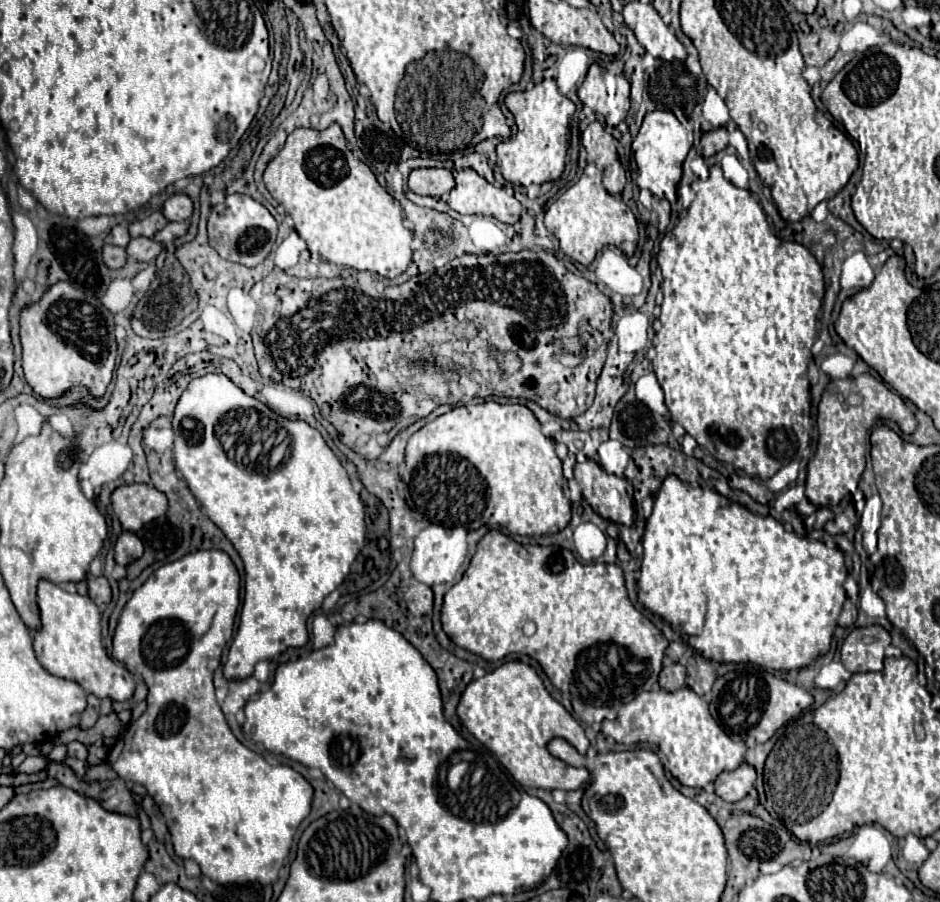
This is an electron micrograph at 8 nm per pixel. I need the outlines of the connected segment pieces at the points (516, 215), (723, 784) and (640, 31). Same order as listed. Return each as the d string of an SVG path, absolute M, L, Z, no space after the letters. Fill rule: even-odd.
M472 168L454 172L456 186L450 192L448 206L458 214L488 214L504 224L520 220L522 206L512 192L486 182Z
M742 762L736 770L722 772L714 782L714 790L722 800L738 802L754 788L754 780L756 780L756 770L750 764Z
M630 2L622 10L626 26L636 34L638 42L656 58L662 60L684 60L684 44L674 36L674 32L664 24L662 16L652 4Z

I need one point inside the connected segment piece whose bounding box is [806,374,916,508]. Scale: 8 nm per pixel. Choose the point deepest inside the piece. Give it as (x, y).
(834, 472)

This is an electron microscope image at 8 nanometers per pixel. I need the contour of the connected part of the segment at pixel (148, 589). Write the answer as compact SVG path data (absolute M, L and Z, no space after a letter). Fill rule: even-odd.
M198 550L198 552L190 552L184 558L164 564L162 568L158 568L136 592L134 596L128 600L128 604L122 610L122 616L118 620L116 632L114 632L114 658L122 660L126 666L134 666L136 672L142 676L142 680L148 684L148 708L146 712L134 720L128 730L124 732L124 736L116 742L116 746L110 750L106 764L124 780L142 784L146 788L146 792L154 798L154 802L160 806L170 836L172 836L172 844L174 844L174 852L180 858L190 858L196 860L200 864L200 870L204 876L208 876L212 882L216 884L246 884L246 882L260 882L262 886L272 884L278 878L280 868L284 866L284 860L290 854L292 848L292 838L294 832L298 830L298 826L302 824L302 820L310 814L310 806L312 806L312 796L314 796L314 788L310 786L310 782L298 774L296 770L292 770L290 766L270 766L260 754L254 754L250 748L246 748L244 744L240 744L236 740L236 736L232 734L218 702L214 696L214 684L212 684L212 674L214 674L214 662L220 662L222 658L222 650L226 646L226 642L232 638L232 628L234 628L234 618L236 618L236 610L240 604L240 576L236 566L232 564L230 556L222 550Z

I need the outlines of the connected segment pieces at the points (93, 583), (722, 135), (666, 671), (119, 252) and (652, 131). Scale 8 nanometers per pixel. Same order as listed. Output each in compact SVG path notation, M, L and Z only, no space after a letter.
M88 576L88 596L98 604L108 604L112 600L112 590L110 590L110 584L108 580L102 576L102 578L94 578L94 576Z
M724 126L716 128L716 130L710 130L702 136L700 144L702 144L704 158L710 158L710 156L714 156L716 152L720 152L728 146L728 130Z
M670 664L664 666L660 672L660 688L674 692L686 684L686 668L682 664Z
M112 244L104 246L102 256L104 256L104 264L110 266L110 268L122 268L126 264L126 260L128 260L126 250L120 248L120 246L112 246Z
M654 110L644 116L642 128L632 142L631 149L636 166L638 166L638 178L636 184L640 189L650 190L658 198L666 198L670 204L677 200L677 187L682 178L682 162L692 148L692 140L688 136L688 130L678 122L678 118L672 112L666 110Z

